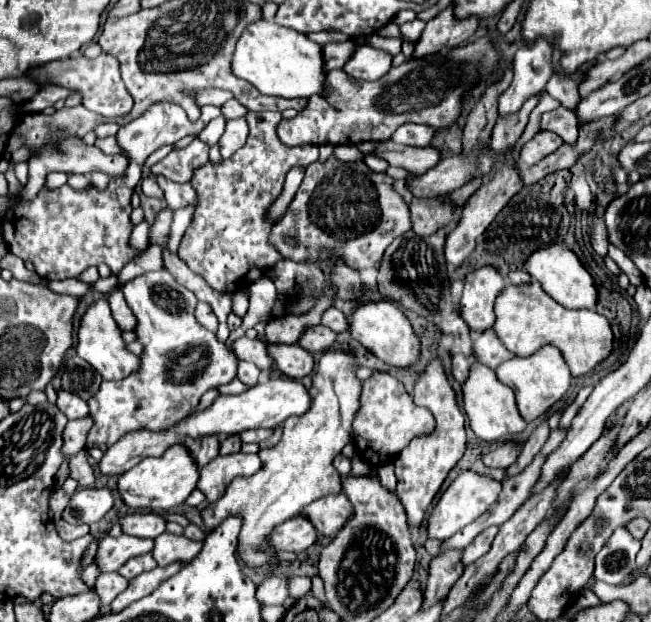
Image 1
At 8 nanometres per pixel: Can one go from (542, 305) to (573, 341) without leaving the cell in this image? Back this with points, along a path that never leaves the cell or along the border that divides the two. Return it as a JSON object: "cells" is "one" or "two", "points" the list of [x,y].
{"cells":"one","points":[[556,325]]}

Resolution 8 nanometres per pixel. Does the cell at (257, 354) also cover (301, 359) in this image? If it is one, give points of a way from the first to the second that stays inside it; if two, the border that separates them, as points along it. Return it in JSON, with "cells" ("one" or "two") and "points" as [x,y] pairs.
{"cells":"two","points":[[266,342],[267,356],[271,357],[274,374]]}

